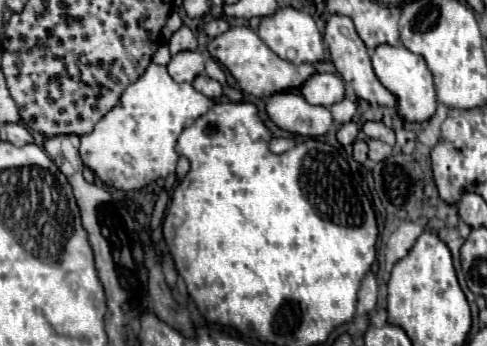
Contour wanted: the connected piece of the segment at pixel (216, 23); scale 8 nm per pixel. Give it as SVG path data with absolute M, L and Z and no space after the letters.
M212 19L212 21L206 23L206 27L204 27L204 31L206 31L208 37L218 37L218 35L222 35L222 33L228 31L228 29L230 29L230 25L228 25L224 19Z

